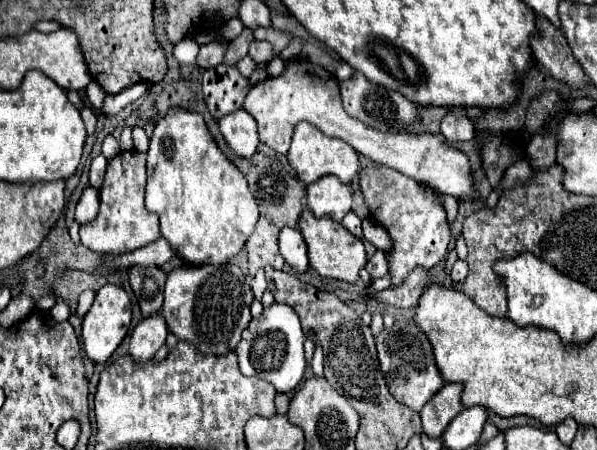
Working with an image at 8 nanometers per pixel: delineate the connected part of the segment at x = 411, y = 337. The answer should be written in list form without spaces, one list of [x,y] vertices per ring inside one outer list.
[[[401,318],[401,320],[395,320],[391,328],[383,328],[379,332],[379,336],[375,338],[375,342],[377,342],[379,364],[387,378],[387,384],[391,388],[391,394],[399,402],[403,402],[409,408],[415,408],[419,412],[425,406],[425,402],[435,392],[439,392],[441,386],[445,384],[441,378],[441,372],[437,370],[429,338],[411,318]]]

